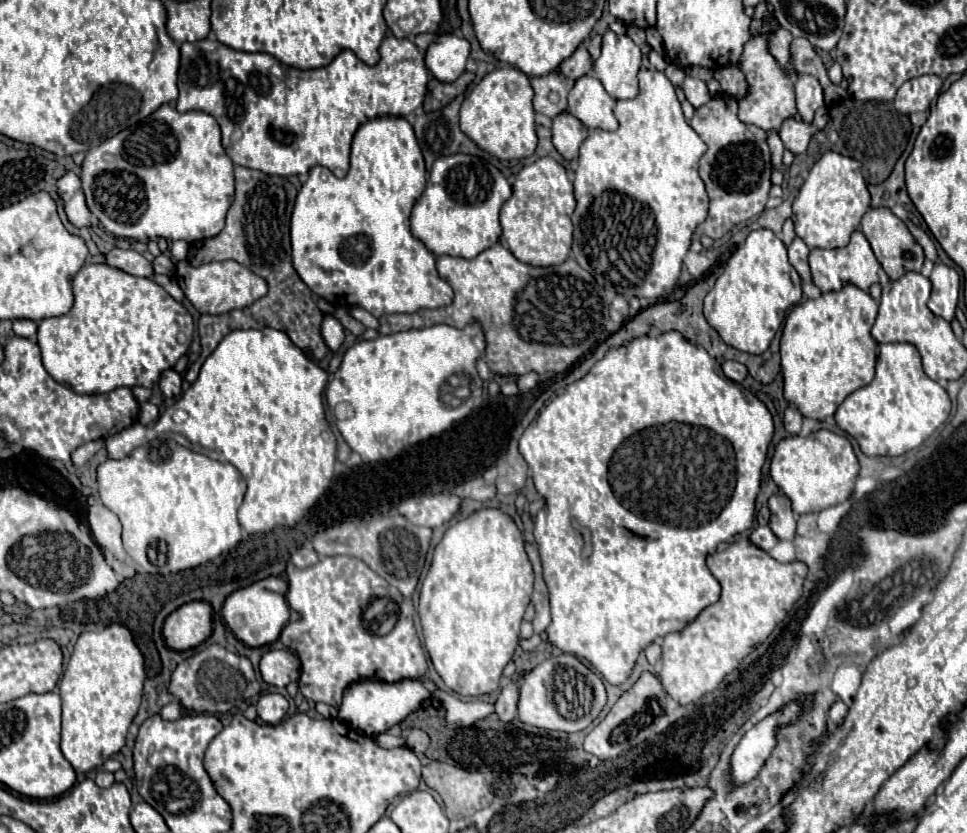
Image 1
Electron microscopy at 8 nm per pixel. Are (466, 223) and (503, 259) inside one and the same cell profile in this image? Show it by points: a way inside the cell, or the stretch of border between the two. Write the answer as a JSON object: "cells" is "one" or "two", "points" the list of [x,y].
{"cells":"two","points":[[436,257],[447,255],[470,260],[478,256],[483,250],[489,248],[489,246],[501,242]]}

